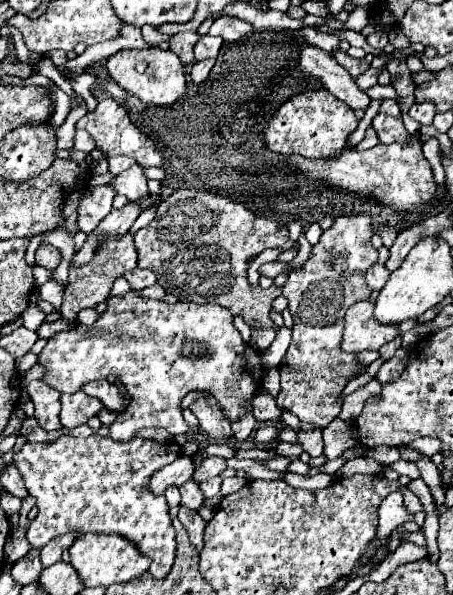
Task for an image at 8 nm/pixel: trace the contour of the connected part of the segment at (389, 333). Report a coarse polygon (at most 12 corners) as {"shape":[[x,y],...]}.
{"shape":[[359,301],[345,315],[343,349],[379,349],[399,325],[373,317],[375,303]]}

